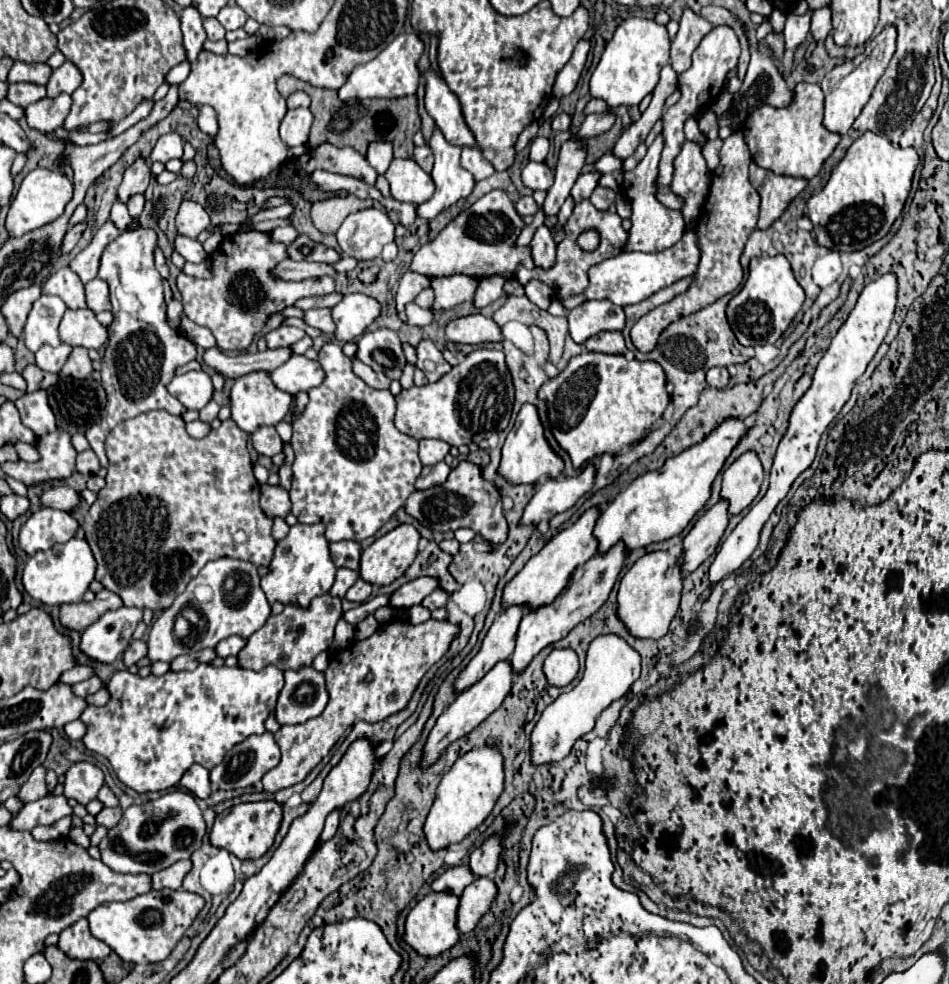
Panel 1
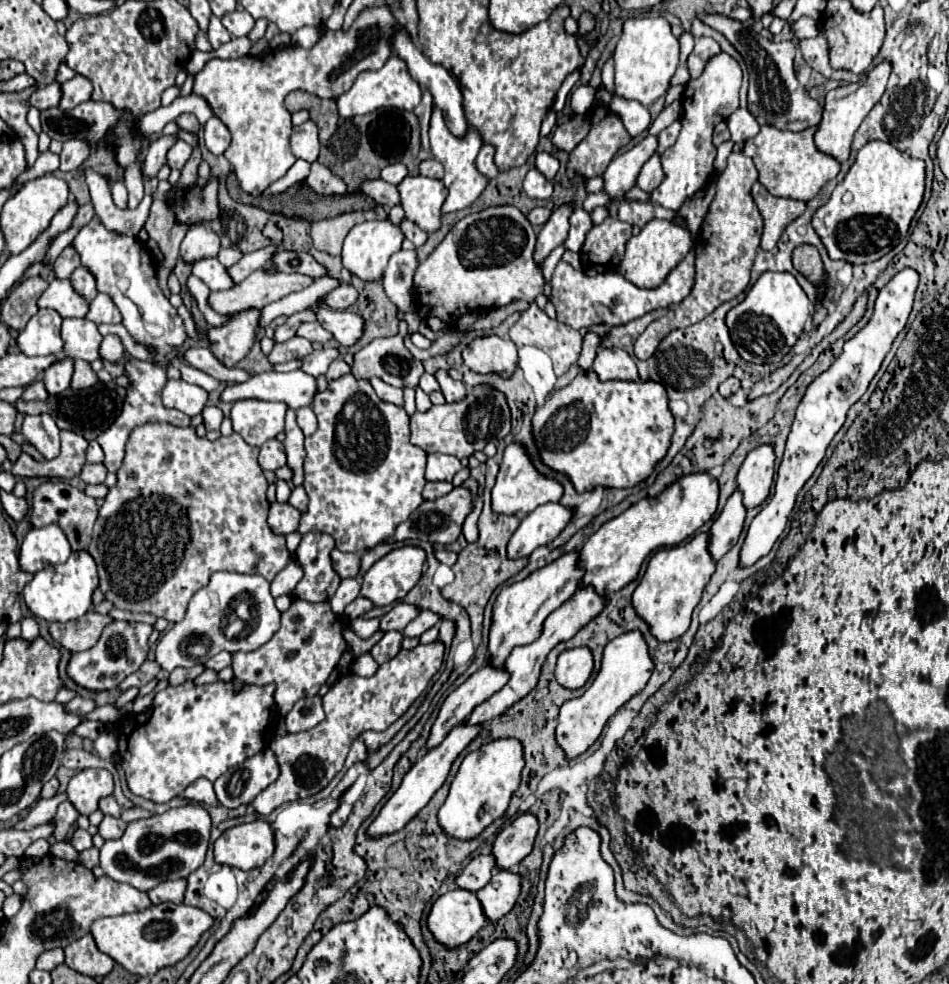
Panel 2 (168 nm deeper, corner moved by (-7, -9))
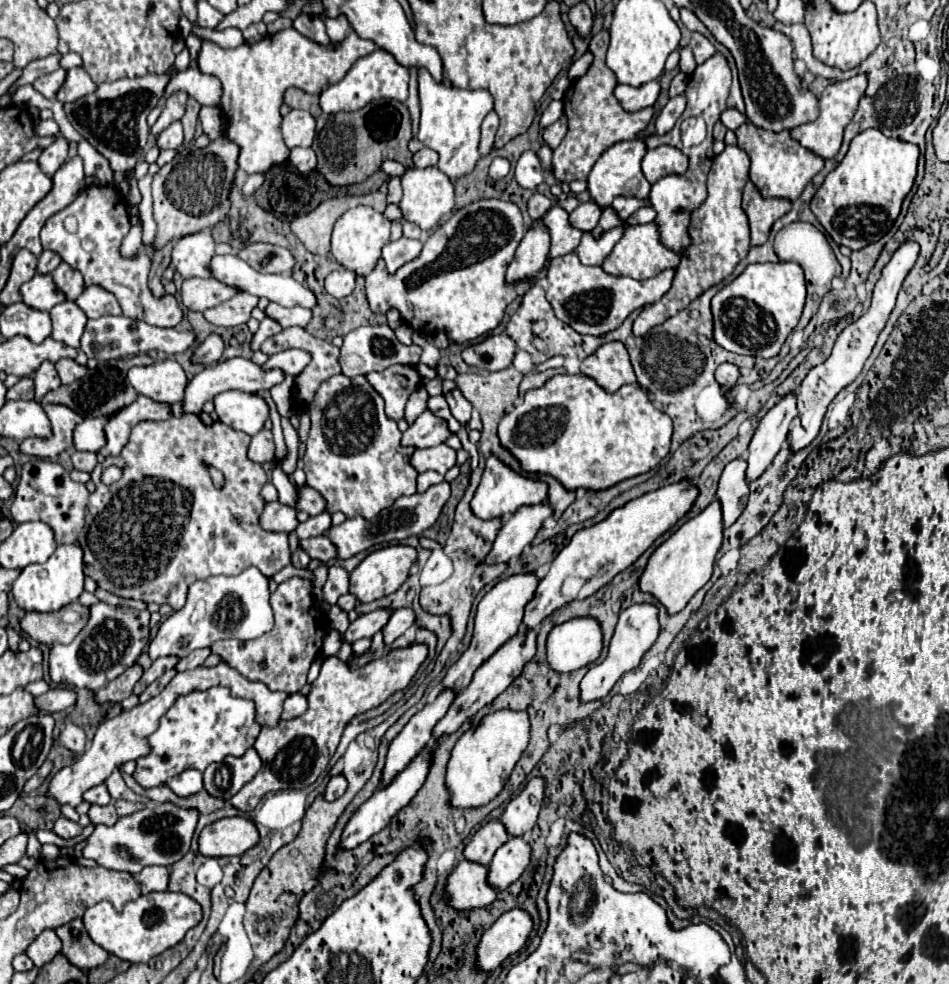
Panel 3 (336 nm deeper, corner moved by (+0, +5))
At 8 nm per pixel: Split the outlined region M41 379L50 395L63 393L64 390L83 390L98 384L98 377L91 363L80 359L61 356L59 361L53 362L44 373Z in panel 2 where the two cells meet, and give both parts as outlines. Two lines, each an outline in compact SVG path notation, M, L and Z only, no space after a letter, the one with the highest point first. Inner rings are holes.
M61 356L59 361L53 362L44 373L41 379L45 383L45 388L50 395L63 393L70 388L72 374L74 372L74 358Z
M74 359L74 372L70 388L73 390L83 390L98 384L98 377L95 370L91 368L91 363L80 359Z

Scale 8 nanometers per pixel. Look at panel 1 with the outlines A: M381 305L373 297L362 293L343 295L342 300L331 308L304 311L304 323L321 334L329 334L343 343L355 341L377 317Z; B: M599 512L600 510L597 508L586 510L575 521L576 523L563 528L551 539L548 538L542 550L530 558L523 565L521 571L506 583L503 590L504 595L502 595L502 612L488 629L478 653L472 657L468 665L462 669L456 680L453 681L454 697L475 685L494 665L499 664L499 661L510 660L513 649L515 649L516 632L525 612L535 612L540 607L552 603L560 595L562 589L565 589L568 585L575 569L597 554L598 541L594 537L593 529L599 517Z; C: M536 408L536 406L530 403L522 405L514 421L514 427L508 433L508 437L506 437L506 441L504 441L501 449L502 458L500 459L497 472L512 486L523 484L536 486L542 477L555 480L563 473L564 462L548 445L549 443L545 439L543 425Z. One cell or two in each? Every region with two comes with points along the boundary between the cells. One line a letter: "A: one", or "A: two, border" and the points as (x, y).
A: two, border (331, 308), (330, 316), (335, 325), (333, 334)
B: two, border (502, 611), (512, 605), (519, 605), (527, 611)
C: one

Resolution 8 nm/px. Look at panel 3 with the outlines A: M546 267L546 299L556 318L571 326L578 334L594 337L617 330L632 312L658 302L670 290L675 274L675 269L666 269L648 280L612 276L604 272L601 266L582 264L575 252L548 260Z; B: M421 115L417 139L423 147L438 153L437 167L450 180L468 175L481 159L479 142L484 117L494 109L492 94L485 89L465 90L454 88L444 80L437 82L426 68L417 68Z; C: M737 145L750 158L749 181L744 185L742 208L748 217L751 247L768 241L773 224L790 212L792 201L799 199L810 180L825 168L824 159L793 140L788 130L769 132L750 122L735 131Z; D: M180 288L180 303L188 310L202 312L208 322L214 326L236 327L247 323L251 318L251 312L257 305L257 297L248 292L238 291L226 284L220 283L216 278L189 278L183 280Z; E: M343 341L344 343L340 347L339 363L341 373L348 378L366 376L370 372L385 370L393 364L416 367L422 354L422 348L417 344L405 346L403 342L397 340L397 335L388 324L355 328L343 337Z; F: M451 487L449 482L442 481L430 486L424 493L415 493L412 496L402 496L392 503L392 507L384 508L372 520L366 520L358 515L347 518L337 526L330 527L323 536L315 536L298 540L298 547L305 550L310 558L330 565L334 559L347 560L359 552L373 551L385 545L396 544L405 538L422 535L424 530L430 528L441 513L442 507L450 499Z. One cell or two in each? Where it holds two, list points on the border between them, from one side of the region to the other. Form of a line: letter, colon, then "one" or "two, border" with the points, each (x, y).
A: one
B: one
C: two, border (749, 181), (753, 183), (764, 197), (782, 197), (791, 202)
D: two, border (238, 293), (209, 307), (203, 313)
E: one
F: two, border (325, 534), (335, 545), (336, 558)

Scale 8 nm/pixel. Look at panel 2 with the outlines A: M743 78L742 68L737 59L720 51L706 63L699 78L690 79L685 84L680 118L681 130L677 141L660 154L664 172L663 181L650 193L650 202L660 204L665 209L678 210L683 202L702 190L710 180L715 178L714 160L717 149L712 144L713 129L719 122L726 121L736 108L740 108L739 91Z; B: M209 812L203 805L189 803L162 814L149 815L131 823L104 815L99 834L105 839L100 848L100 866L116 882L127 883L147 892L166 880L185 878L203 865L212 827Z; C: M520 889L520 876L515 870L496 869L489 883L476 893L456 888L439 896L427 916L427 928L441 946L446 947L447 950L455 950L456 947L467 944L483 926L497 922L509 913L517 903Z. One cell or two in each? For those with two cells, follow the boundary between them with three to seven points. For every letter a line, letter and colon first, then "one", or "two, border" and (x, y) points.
A: one
B: two, border (128, 823), (119, 837), (105, 841)
C: two, border (476, 893), (475, 895), (482, 908), (482, 913), (488, 922)

